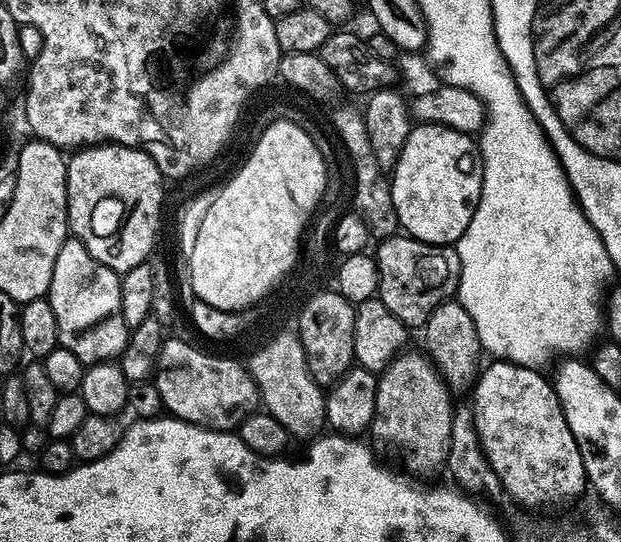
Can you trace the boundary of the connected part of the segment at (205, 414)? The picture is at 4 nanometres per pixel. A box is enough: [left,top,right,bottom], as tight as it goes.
[155,339,259,429]

